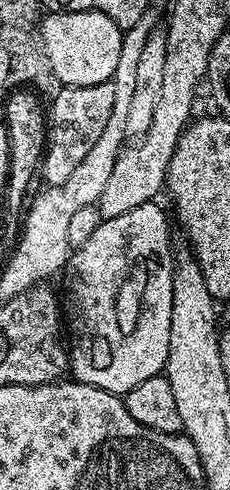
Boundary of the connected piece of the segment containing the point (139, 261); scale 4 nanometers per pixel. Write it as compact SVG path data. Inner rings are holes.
M158 202L137 205L137 209L129 209L129 213L121 213L121 217L104 219L93 229L93 237L85 241L85 245L74 248L69 259L67 275L67 299L65 295L65 319L71 322L71 331L75 336L69 339L69 371L74 382L93 385L97 389L105 389L120 397L129 393L129 389L141 385L141 381L149 381L149 377L160 374L166 368L169 357L169 321L173 317L173 273L175 257L171 247L171 227L167 224L167 215L159 208Z

